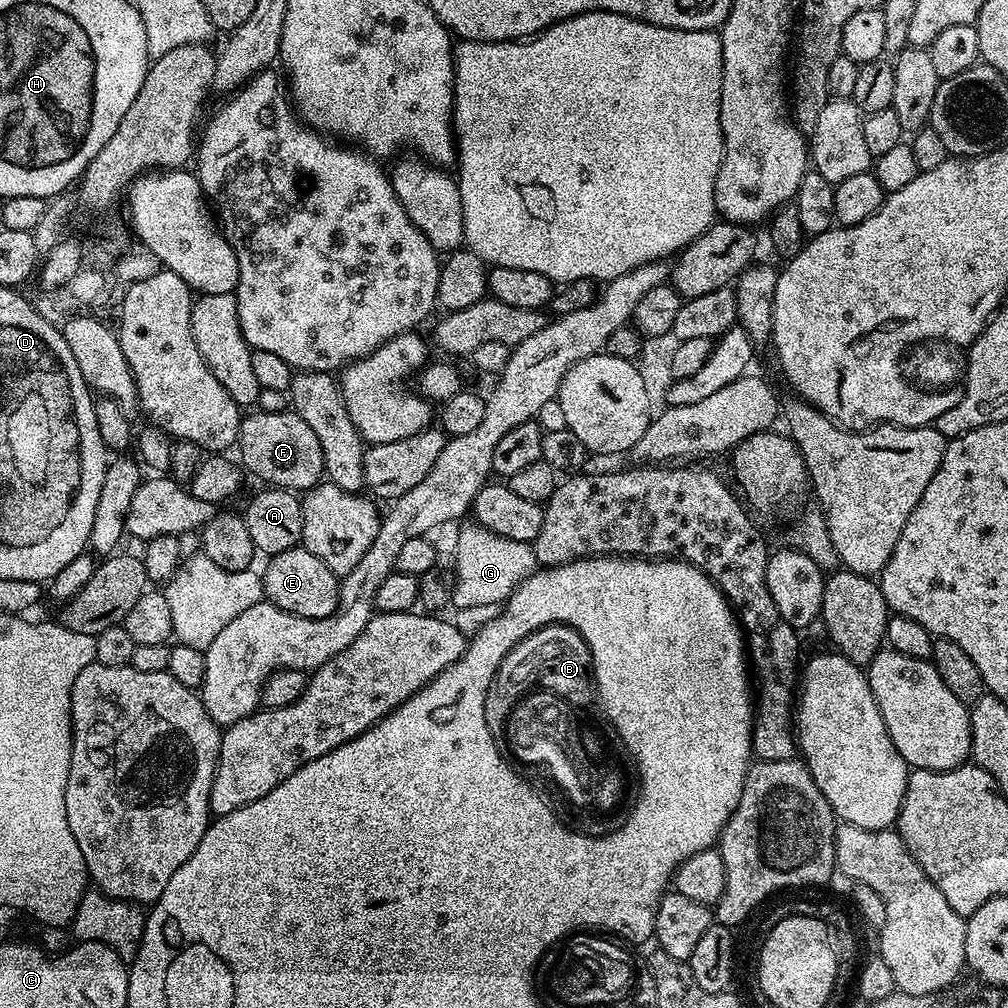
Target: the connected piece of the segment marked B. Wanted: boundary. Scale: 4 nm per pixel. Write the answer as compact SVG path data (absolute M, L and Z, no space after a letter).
M544 620L536 628L528 628L520 640L512 640L512 648L500 656L496 668L492 668L494 684L488 690L488 710L486 718L494 732L498 746L502 748L502 734L506 732L506 722L502 714L514 702L514 698L530 686L548 686L558 688L558 702L592 702L596 696L604 699L600 689L600 672L596 672L596 652L592 652L592 640L584 636L584 631L576 628L572 620Z

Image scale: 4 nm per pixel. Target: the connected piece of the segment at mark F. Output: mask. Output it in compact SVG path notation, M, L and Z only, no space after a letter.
M252 411L249 416L247 413L241 419L235 443L235 447L240 448L239 463L249 477L257 476L258 479L265 480L265 485L286 488L297 494L307 493L309 488L316 487L325 479L322 446L318 446L314 430L302 422L297 412Z

